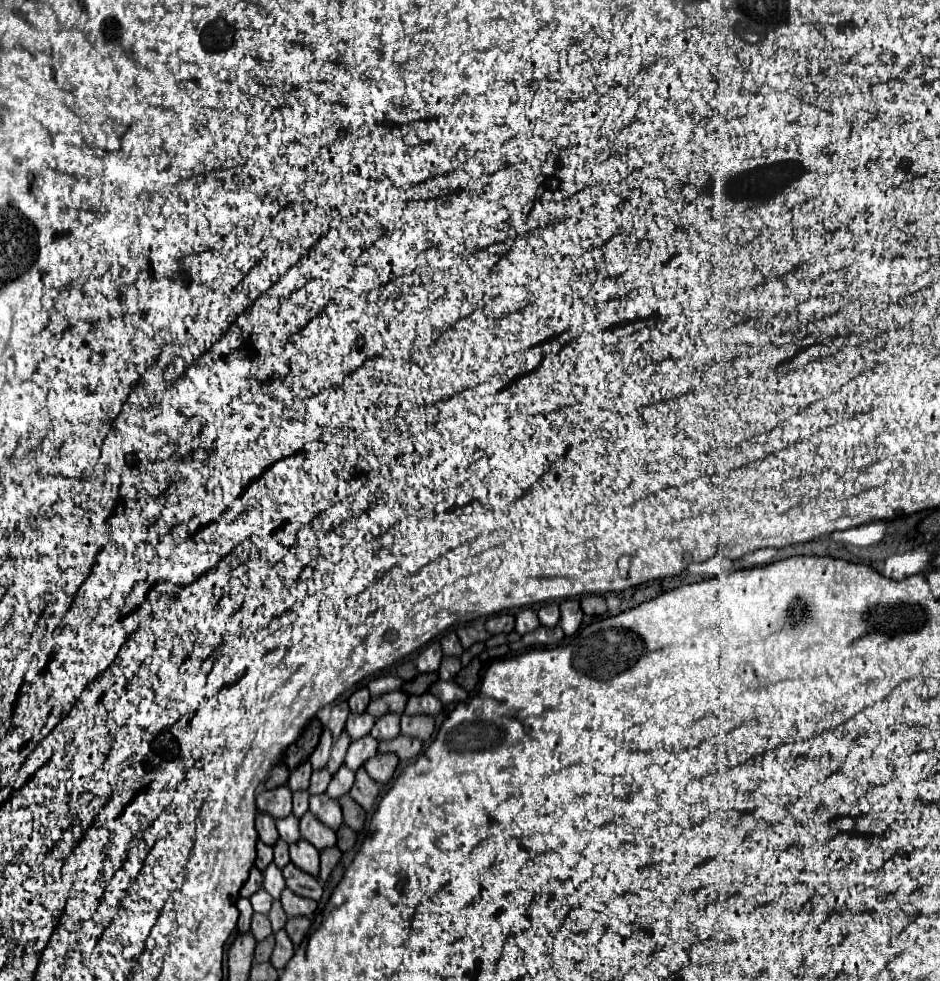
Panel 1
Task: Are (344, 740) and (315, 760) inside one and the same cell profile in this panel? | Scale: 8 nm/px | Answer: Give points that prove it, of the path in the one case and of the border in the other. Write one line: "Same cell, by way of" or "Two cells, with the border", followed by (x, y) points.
Two cells, with the border (327, 768), (334, 740)

